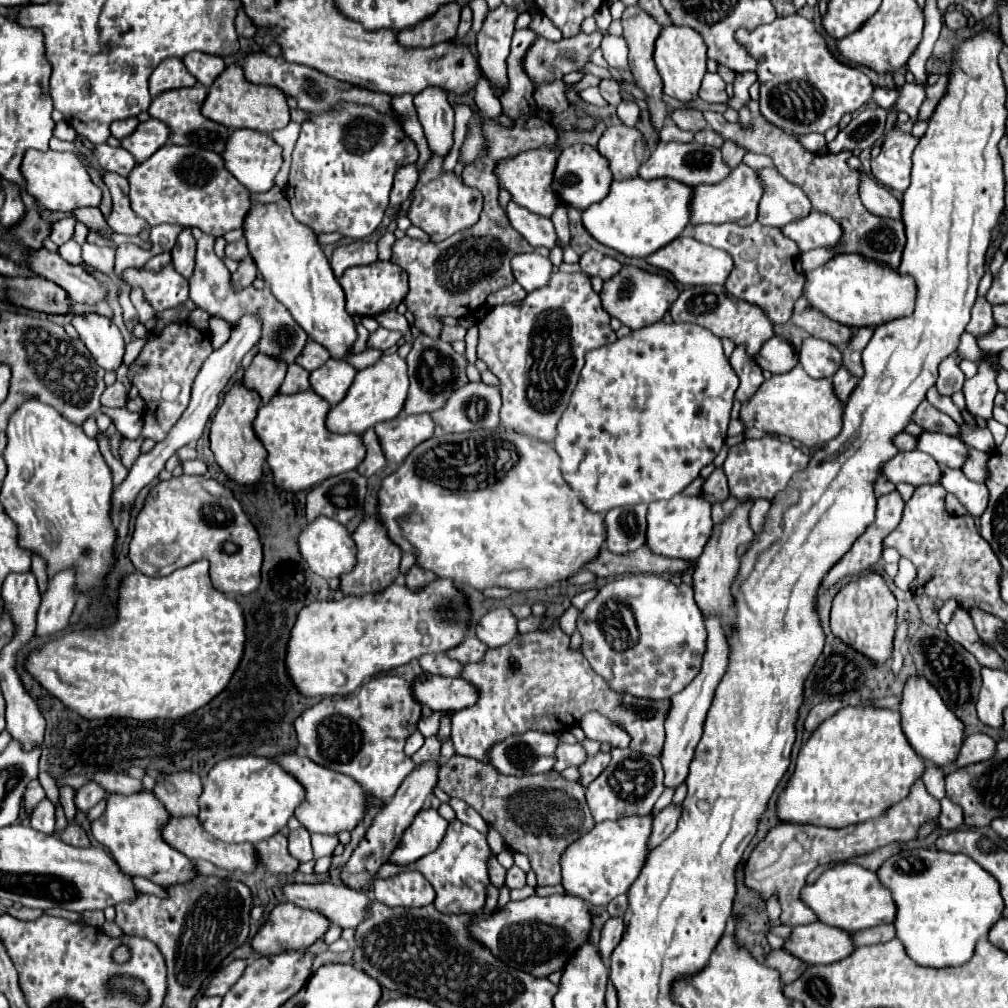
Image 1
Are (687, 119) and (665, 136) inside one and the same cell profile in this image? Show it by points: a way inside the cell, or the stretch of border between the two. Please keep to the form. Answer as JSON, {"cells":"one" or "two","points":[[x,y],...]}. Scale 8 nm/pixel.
{"cells":"two","points":[[670,118],[676,123],[676,126],[680,128],[680,130],[690,131],[694,133]]}

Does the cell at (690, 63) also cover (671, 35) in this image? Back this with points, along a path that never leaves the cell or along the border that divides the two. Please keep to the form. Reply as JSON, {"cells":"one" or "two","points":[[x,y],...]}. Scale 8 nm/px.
{"cells":"one","points":[[676,47]]}

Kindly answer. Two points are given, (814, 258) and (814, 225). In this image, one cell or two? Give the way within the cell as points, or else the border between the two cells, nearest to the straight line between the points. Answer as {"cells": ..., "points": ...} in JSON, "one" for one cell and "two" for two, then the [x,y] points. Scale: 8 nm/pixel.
{"cells":"two","points":[[801,253],[806,253],[810,250],[820,248],[825,248],[834,251]]}

